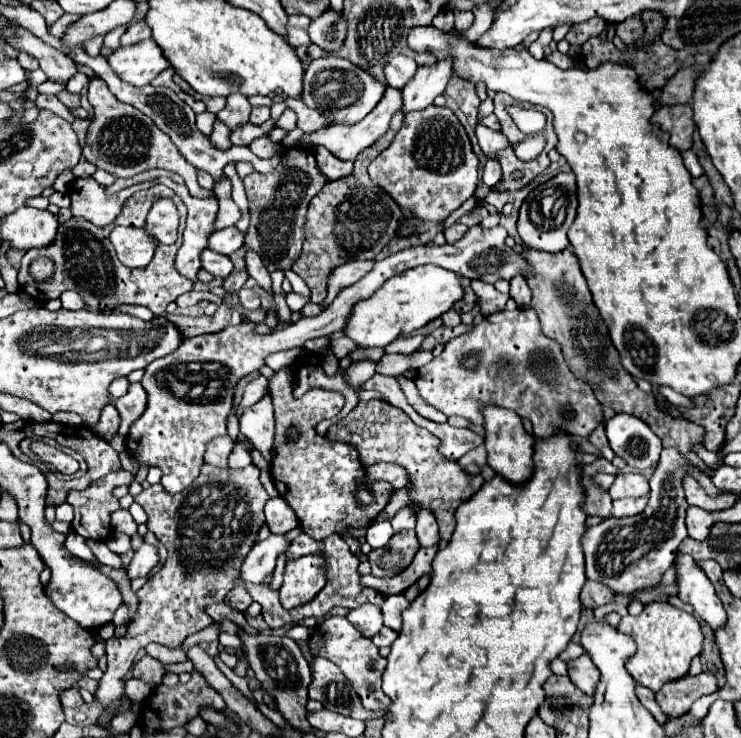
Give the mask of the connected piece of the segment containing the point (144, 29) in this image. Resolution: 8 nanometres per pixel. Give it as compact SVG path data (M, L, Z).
M138 21L138 23L134 23L134 25L128 27L128 31L122 35L120 43L122 43L122 47L126 47L126 45L140 43L144 39L150 39L150 29L148 29L148 25L144 21Z

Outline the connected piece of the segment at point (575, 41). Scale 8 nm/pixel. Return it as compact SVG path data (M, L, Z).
M594 17L584 23L576 23L570 27L568 35L564 37L570 45L582 45L592 37L598 37L604 33L604 27L616 27L616 23L606 23L602 17Z

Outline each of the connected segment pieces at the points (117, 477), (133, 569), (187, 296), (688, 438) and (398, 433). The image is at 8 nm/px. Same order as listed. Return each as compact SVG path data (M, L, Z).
M120 469L98 481L92 481L84 491L68 491L66 501L74 507L74 533L104 541L110 535L110 513L120 507L118 499L112 495L112 489L116 485L130 485L132 481L134 475L126 469Z
M144 543L140 549L136 549L134 559L126 567L126 577L128 581L134 581L136 577L146 577L148 571L158 563L158 553L152 545Z
M190 291L190 293L184 293L176 299L176 305L180 308L190 307L190 305L196 305L200 299L208 299L208 301L214 301L215 304L220 305L223 298L216 297L208 291Z
M528 249L524 253L524 259L528 259L528 263L532 265L532 271L526 275L526 281L532 289L532 307L538 313L542 331L546 337L560 343L572 373L578 379L592 385L596 399L602 405L612 407L616 413L632 413L638 419L644 419L650 425L650 429L662 439L664 447L676 447L682 457L686 457L696 467L702 467L706 475L714 475L714 471L706 467L704 461L694 453L694 447L704 443L706 431L700 425L694 425L686 419L658 411L654 395L640 391L634 377L620 365L616 349L608 337L608 329L600 319L596 305L592 303L592 295L580 271L576 255L570 251L540 253L536 249Z
M368 401L356 405L346 419L332 425L326 433L328 441L342 441L360 453L362 465L374 465L374 463L396 463L406 469L408 481L410 481L410 509L418 513L418 507L426 507L434 513L438 527L440 527L440 539L446 543L454 531L454 511L460 503L470 499L484 483L482 475L472 475L460 467L458 461L448 461L440 451L440 439L428 433L426 429L420 429L412 423L412 419L406 417L404 411L388 405L386 401Z

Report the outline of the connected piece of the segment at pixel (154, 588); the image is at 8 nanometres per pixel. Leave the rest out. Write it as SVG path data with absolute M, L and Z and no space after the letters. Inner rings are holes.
M204 465L200 477L188 487L188 497L168 497L168 493L156 495L156 487L142 491L136 501L144 507L148 515L148 529L166 545L168 559L162 569L136 593L138 595L138 611L134 621L128 625L128 633L124 637L112 637L106 641L106 657L108 669L100 679L100 687L96 697L104 703L104 707L114 707L124 695L124 677L134 663L138 649L146 647L150 641L162 643L168 649L176 649L184 637L208 627L212 617L206 615L206 607L212 603L222 603L226 595L234 589L234 585L242 579L240 567L248 551L252 549L258 529L264 523L264 505L268 501L268 493L260 483L260 469L256 465L248 465L244 469L212 469Z

